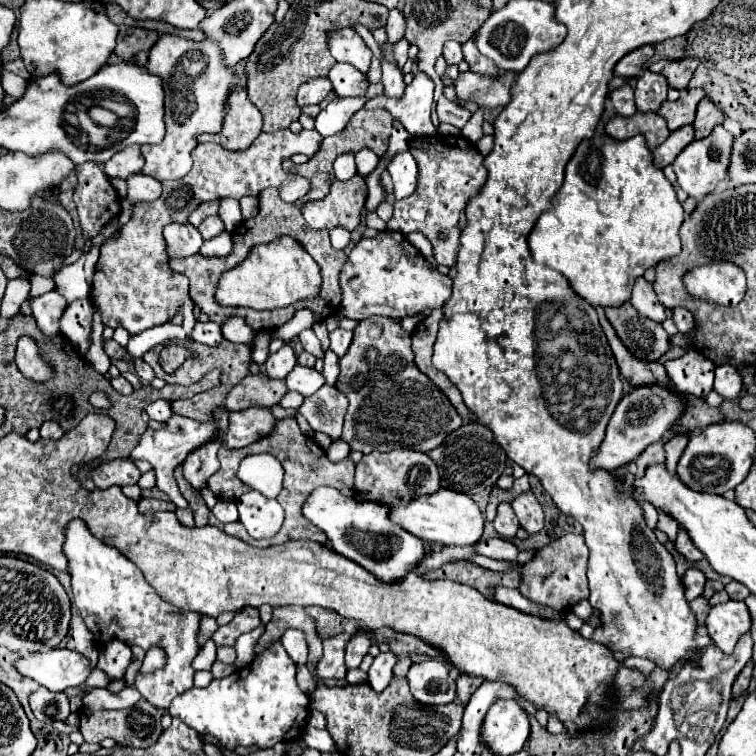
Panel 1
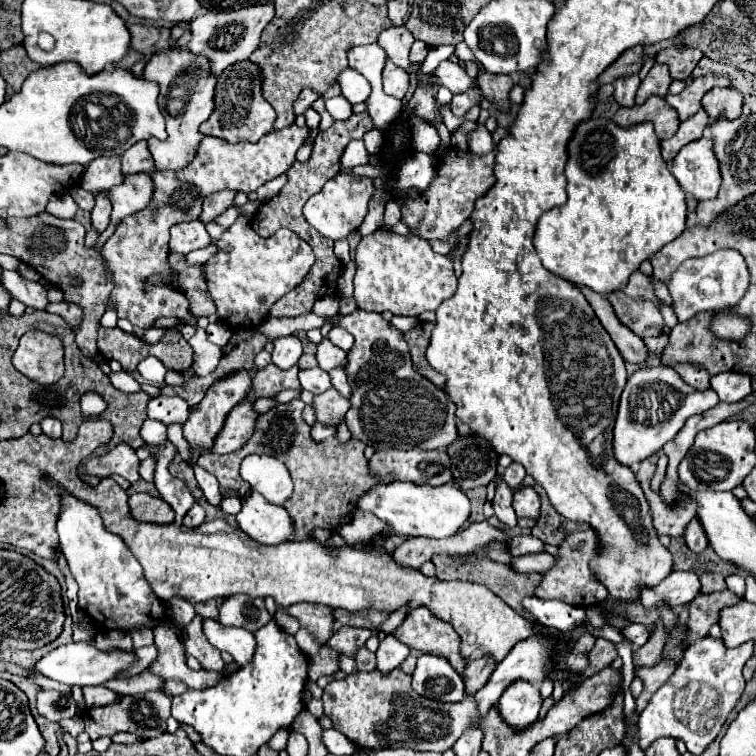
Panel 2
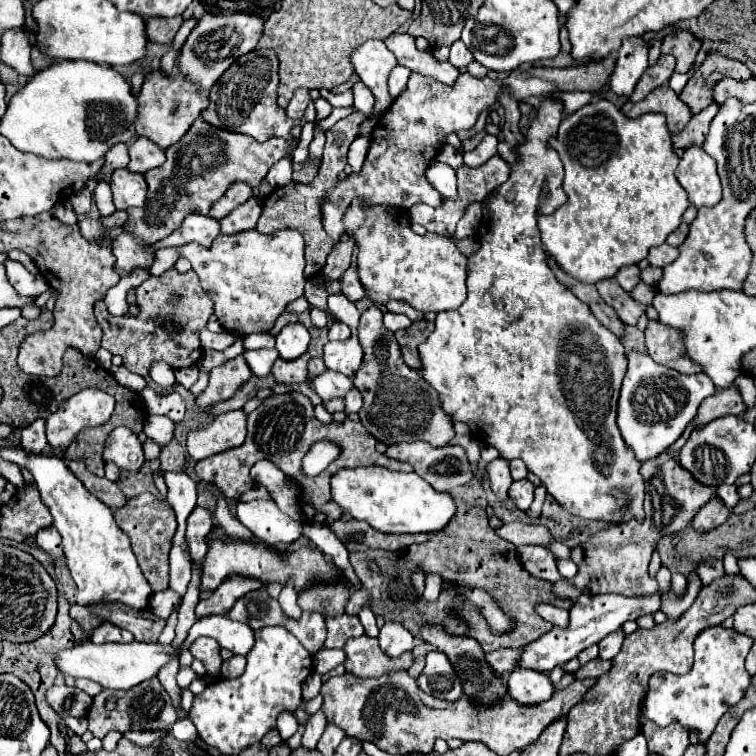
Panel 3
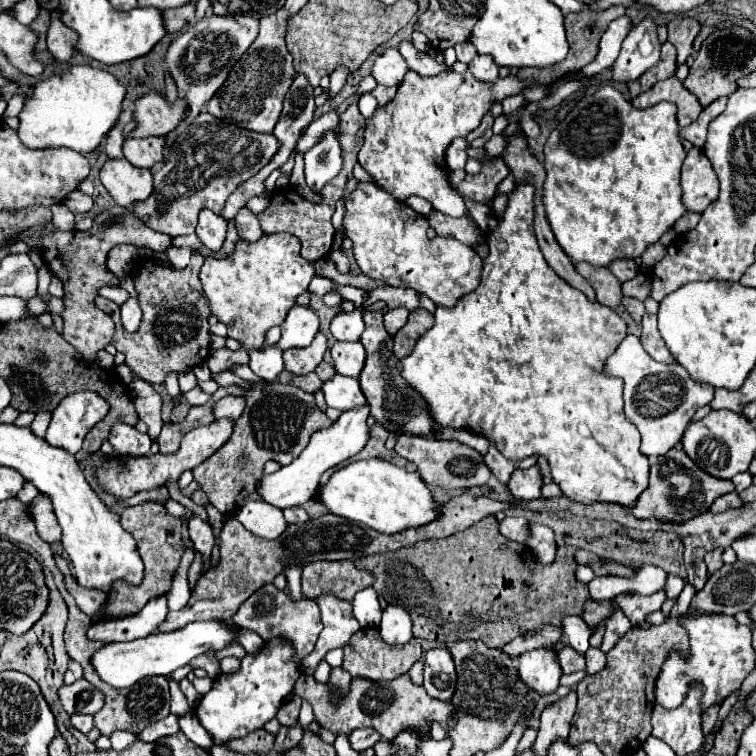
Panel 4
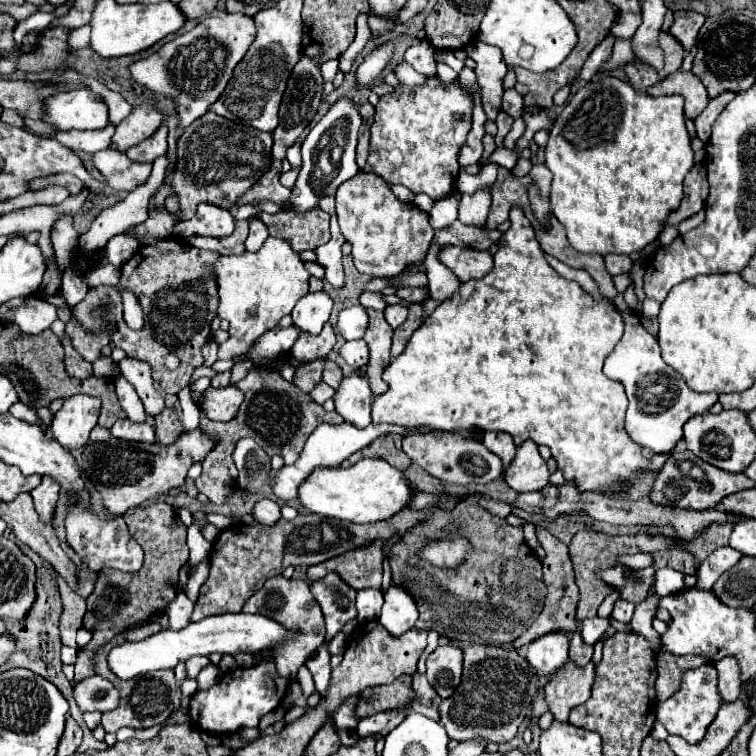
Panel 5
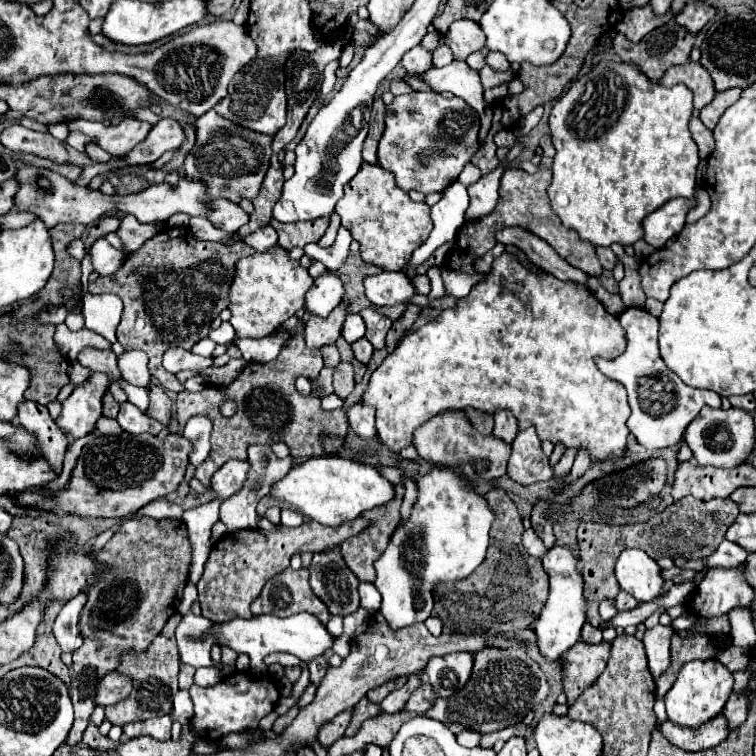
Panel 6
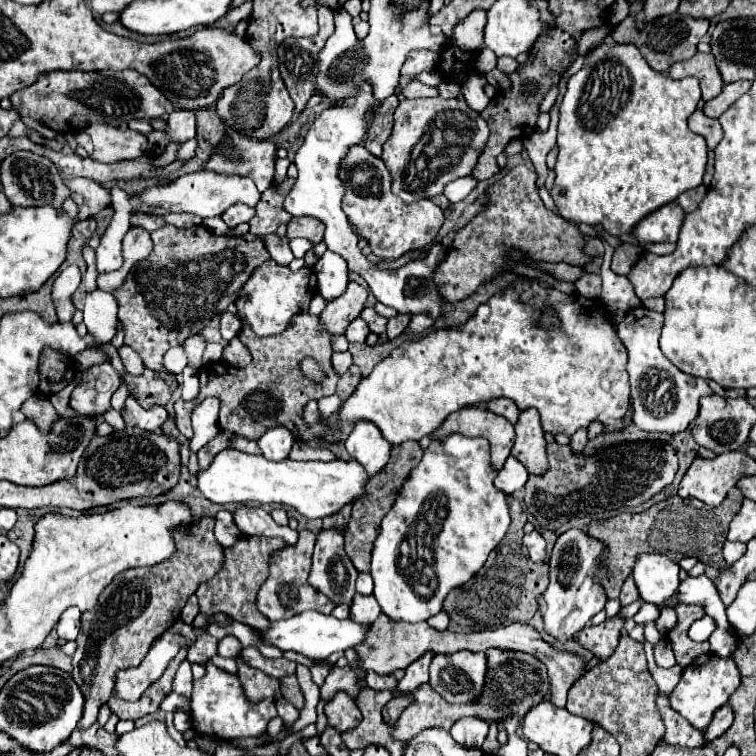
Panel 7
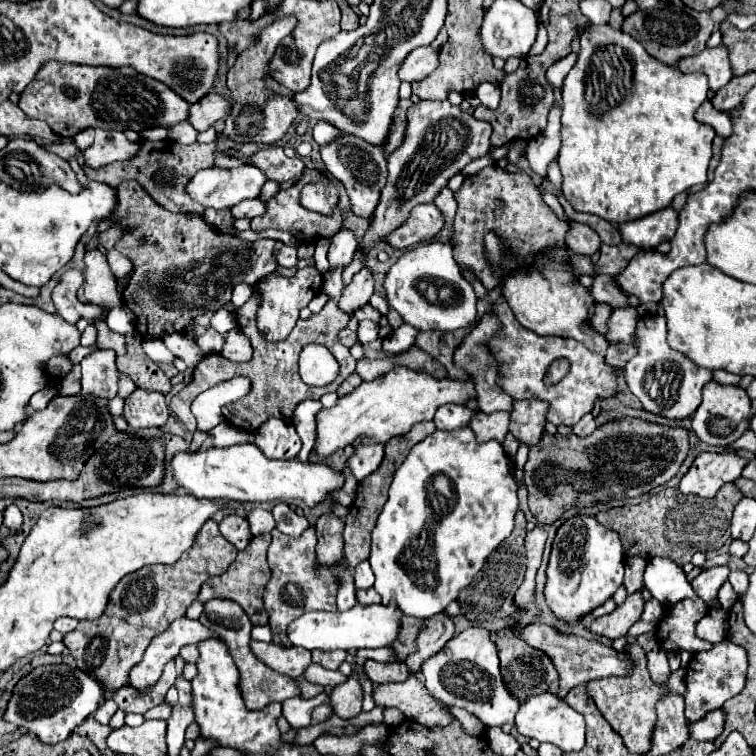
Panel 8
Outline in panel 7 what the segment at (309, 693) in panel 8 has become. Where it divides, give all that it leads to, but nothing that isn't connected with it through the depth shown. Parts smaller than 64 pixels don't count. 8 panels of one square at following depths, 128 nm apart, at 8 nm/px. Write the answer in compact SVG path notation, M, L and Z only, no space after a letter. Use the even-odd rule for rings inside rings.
M286 676L284 680L280 680L280 692L282 692L282 698L286 698L290 704L294 704L294 708L302 710L304 696L300 692L296 676Z

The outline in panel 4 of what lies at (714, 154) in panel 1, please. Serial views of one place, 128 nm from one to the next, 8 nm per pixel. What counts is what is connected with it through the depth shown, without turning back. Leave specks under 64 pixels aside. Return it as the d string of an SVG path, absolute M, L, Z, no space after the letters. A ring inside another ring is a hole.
M692 148L682 164L682 190L688 212L702 212L718 198L718 176L708 156L698 148Z

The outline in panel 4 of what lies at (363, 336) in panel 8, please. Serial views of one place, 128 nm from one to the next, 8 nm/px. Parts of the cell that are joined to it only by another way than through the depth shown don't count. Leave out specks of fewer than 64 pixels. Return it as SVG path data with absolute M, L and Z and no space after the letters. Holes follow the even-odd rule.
M352 310L348 314L336 314L330 324L330 332L336 340L358 340L364 330L362 310Z

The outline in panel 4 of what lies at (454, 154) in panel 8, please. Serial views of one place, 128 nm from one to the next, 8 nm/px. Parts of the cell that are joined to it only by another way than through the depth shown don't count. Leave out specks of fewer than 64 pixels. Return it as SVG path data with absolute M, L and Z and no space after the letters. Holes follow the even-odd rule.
M448 70L448 72L442 72L440 76L432 76L432 78L424 78L416 72L408 72L404 76L402 84L398 86L394 100L388 102L386 106L380 106L376 110L374 118L364 128L364 144L358 152L358 162L372 176L372 182L376 186L380 186L388 194L392 194L396 200L404 202L408 196L420 196L420 198L428 200L434 210L438 210L442 214L464 216L466 214L464 200L456 192L452 192L452 188L448 184L446 160L444 160L446 148L450 146L450 142L454 138L464 138L472 130L476 130L480 126L482 116L490 110L490 106L496 100L502 102L504 98L522 94L526 88L532 88L532 86L536 86L534 80L522 80L518 76L506 76L502 80L488 84L488 82L476 80L468 70L464 74Z

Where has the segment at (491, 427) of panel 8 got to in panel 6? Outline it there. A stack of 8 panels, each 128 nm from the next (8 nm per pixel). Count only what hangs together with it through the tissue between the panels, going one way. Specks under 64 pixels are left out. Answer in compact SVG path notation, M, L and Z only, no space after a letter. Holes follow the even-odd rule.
M446 412L428 420L428 424L420 426L412 436L412 446L418 456L434 466L462 468L460 472L472 482L492 482L506 474L506 464L510 458L510 446L500 444L494 436L482 436L474 430L470 420L464 420L464 412Z

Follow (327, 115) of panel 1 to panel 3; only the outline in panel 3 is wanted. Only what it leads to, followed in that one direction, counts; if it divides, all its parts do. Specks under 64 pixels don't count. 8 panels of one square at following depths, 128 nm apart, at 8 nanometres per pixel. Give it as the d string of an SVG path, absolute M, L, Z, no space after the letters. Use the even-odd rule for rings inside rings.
M326 89L319 90L321 97L325 98L334 108L346 108L352 106L352 92L346 90L342 94L334 94L334 92Z

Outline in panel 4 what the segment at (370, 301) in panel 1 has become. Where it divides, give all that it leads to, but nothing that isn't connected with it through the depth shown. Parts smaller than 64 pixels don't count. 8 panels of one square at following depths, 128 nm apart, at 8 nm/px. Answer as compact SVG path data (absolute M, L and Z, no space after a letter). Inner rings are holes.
M360 182L358 188L348 196L342 225L346 228L346 236L354 242L352 250L362 274L372 280L382 280L394 288L412 288L418 294L428 296L436 306L446 306L446 308L452 308L460 300L460 296L470 294L480 282L482 258L470 246L450 237L436 236L430 240L426 235L428 230L426 218L416 214L404 202L392 200L388 192L376 188L376 184L372 182Z

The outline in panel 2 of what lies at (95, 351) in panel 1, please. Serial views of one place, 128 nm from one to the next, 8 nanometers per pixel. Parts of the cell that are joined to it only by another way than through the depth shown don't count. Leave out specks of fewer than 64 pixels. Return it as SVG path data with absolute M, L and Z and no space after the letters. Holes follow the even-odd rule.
M128 174L124 176L124 182L120 186L114 186L112 190L108 190L108 198L114 206L112 220L110 220L110 226L101 233L94 248L100 249L104 245L124 216L130 216L146 208L152 194L154 194L154 182L150 174Z

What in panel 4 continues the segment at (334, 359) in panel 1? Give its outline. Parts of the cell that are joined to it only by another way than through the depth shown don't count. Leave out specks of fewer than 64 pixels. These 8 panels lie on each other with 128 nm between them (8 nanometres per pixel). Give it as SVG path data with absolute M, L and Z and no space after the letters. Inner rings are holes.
M368 406L344 410L344 414L338 418L338 422L334 426L330 426L326 430L318 430L318 432L312 434L310 444L306 446L306 450L292 464L280 468L274 474L262 476L262 480L258 482L258 488L256 488L258 496L268 504L278 506L280 510L290 508L290 506L302 506L304 502L312 500L316 496L320 476L328 468L334 468L338 464L342 464L344 460L352 458L354 454L358 454L364 448L364 444L368 440L366 418L368 418Z

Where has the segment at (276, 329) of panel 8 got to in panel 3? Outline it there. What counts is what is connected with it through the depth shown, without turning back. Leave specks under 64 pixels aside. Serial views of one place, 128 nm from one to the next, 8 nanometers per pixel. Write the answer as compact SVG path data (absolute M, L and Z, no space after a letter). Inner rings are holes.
M244 230L230 236L218 234L208 248L200 248L198 244L160 248L156 250L150 272L160 274L172 268L174 254L192 262L204 292L214 302L214 314L220 326L234 336L270 330L286 304L304 294L304 238L296 230L278 230L270 236L258 230ZM236 356L228 360L222 366L216 366L210 370L210 382L202 394L196 396L196 404L202 414L210 414L212 406L224 400L230 400L234 392L248 382L252 376L252 370L248 368L246 360L242 356Z

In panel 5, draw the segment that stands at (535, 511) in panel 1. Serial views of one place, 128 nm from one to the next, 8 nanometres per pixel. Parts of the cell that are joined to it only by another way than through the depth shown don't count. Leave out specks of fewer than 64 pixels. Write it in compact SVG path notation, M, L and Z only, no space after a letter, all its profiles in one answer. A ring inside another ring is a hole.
M530 440L518 448L516 460L504 472L504 480L516 492L538 492L548 484L548 476L550 472L546 468L546 460L542 460L538 446Z

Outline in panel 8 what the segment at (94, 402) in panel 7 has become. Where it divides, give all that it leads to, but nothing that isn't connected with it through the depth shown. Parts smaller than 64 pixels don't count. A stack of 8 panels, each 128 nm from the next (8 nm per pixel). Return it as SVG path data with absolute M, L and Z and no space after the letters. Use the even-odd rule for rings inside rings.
M96 350L82 360L82 390L80 396L96 396L112 400L118 390L116 352Z

